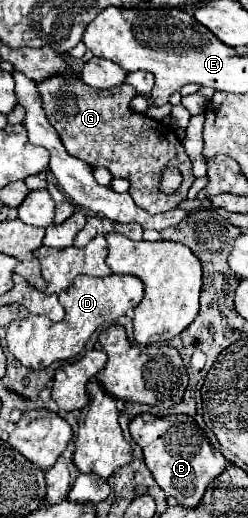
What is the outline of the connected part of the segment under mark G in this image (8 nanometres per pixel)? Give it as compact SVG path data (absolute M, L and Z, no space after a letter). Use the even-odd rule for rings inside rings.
M55 75L39 83L39 93L45 115L59 133L65 149L91 167L105 167L113 173L113 177L129 179L129 193L135 203L139 203L139 207L149 213L163 213L175 209L181 201L187 199L187 191L195 181L191 173L191 159L187 157L171 125L129 109L131 99L137 95L131 85L123 83L111 91L95 91L83 81ZM165 167L177 167L183 175L181 187L171 195L161 191L161 177Z

